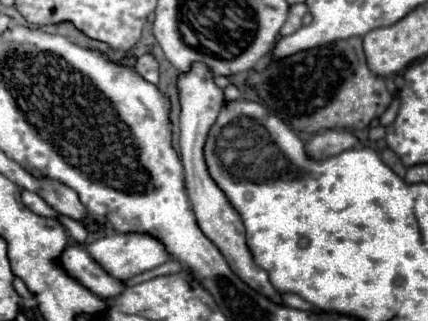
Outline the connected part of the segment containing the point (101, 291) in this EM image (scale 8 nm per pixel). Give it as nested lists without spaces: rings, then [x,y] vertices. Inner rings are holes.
[[[66,246],[58,258],[60,266],[68,276],[86,286],[92,294],[100,298],[108,298],[108,294],[116,294],[116,290],[124,290],[124,282],[116,282],[116,278],[108,278],[82,246]]]

